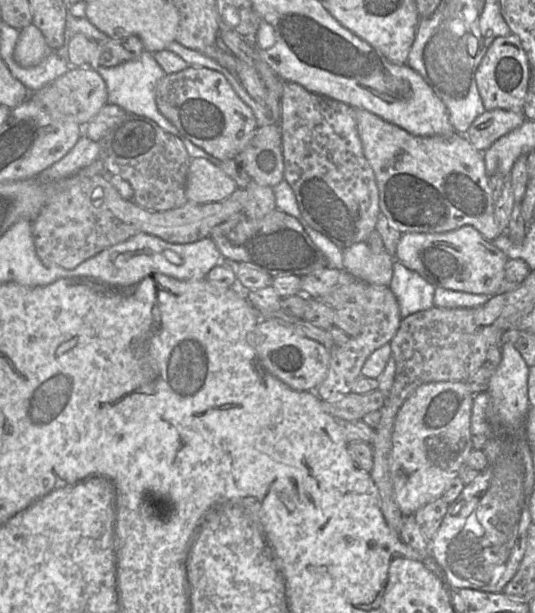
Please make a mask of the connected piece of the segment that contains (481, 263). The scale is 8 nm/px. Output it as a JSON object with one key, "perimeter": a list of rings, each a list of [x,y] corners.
{"perimeter":[[[465,225],[445,233],[403,234],[397,246],[395,260],[420,274],[435,287],[494,296],[498,294],[509,259],[477,229]]]}

